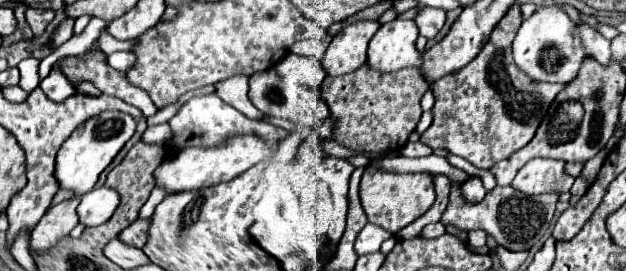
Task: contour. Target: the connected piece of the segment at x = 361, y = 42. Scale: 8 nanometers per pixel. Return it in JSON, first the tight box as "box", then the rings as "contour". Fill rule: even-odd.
{"box":[322,20,378,76],"contour":[[[358,20],[344,26],[330,42],[322,66],[330,76],[350,74],[366,64],[366,48],[370,38],[378,32],[378,20]]]}

